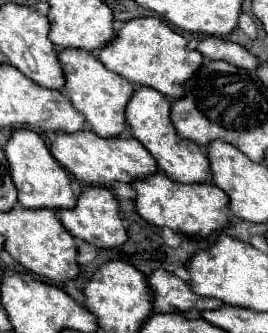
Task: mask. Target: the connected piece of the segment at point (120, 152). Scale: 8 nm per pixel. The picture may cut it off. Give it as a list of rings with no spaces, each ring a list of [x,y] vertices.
[[[93,131],[57,133],[55,141],[51,143],[51,153],[75,179],[101,187],[113,187],[115,183],[143,181],[159,171],[159,165],[153,159],[153,155],[149,155],[149,151],[135,137],[103,139]]]

